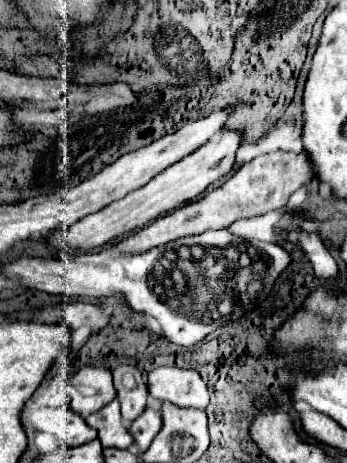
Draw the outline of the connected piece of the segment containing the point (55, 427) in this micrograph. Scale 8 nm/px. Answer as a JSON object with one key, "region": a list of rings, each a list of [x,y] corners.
{"region":[[[40,408],[30,416],[30,422],[36,432],[50,432],[66,446],[82,446],[96,438],[94,428],[80,414],[64,408]]]}

